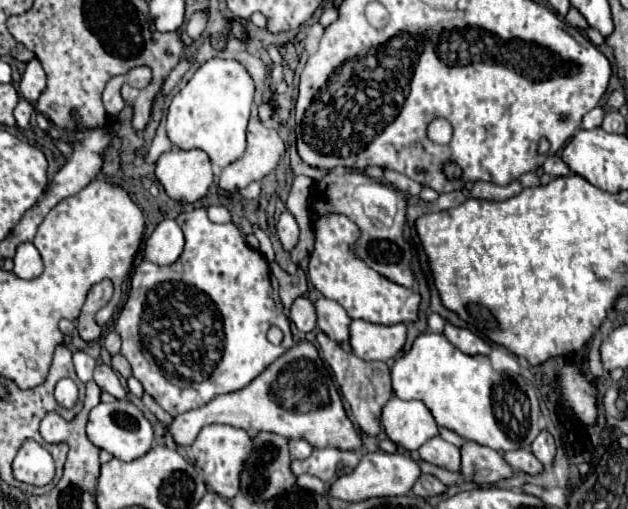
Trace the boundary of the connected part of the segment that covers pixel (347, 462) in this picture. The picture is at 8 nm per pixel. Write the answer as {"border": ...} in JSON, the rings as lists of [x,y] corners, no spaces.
{"border":[[[323,448],[323,450],[313,450],[313,454],[305,460],[293,460],[291,462],[291,472],[295,476],[299,474],[311,474],[321,478],[323,482],[329,482],[337,474],[339,460],[343,466],[355,468],[361,456],[357,456],[351,450],[339,450],[339,448]]]}

